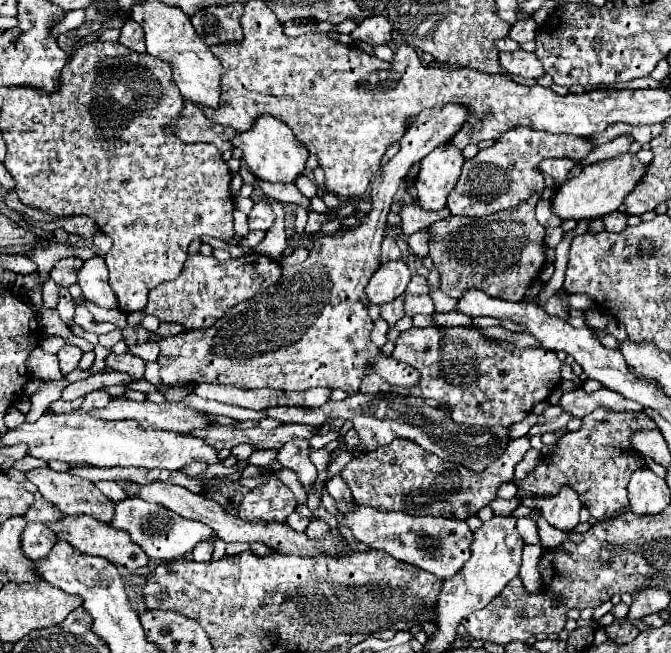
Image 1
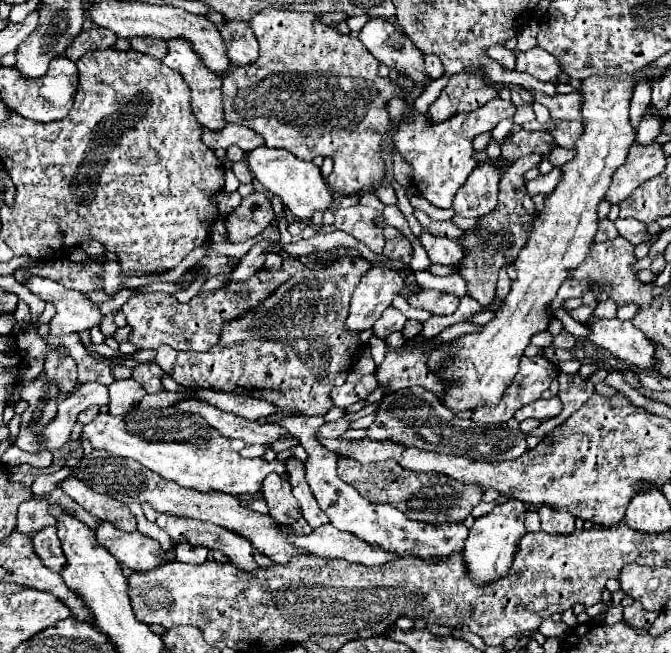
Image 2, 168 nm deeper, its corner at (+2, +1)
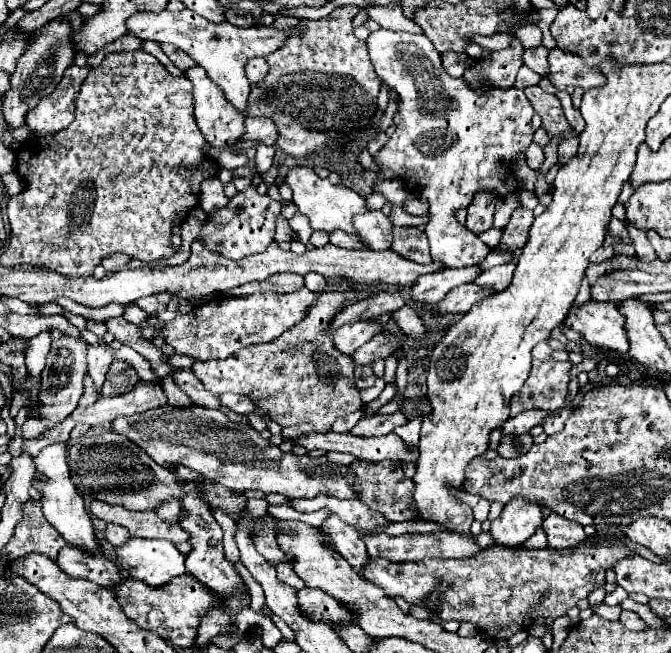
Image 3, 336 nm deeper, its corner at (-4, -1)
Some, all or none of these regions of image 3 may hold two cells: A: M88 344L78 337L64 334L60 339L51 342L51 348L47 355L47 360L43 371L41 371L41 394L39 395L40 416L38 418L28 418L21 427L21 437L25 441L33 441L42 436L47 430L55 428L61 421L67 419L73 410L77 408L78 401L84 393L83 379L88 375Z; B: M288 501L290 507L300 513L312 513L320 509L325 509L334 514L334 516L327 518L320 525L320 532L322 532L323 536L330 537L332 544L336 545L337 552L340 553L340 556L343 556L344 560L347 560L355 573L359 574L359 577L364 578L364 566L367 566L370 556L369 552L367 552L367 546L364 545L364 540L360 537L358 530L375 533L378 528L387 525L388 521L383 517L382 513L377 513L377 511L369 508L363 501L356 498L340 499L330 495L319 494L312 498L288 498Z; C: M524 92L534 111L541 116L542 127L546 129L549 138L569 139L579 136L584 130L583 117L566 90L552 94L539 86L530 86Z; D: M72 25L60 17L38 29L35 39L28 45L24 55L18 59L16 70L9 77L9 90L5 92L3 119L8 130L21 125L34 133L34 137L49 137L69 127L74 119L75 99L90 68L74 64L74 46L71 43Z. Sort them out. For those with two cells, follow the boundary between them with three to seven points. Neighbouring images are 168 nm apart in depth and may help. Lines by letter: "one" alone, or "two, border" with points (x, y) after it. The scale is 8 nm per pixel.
A: one
B: two, border (334, 516), (337, 515), (357, 530)
C: two, border (556, 94), (564, 116), (576, 135)
D: two, border (74, 64), (71, 64), (64, 71), (55, 90), (45, 96), (25, 116), (25, 123)

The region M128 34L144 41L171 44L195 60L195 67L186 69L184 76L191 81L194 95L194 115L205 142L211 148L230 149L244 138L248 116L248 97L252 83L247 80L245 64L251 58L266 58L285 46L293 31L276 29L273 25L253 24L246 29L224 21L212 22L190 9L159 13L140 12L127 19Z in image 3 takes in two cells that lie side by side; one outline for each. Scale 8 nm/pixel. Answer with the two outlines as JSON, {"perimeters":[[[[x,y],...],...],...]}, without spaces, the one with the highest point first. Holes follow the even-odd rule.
{"perimeters":[[[[187,8],[173,13],[167,9],[159,13],[135,13],[127,19],[126,24],[130,35],[144,41],[171,44],[177,49],[182,49],[187,56],[195,60],[196,66],[205,70],[209,79],[222,91],[225,100],[231,102],[242,116],[248,116],[248,97],[252,86],[246,77],[245,64],[251,58],[268,57],[285,46],[285,42],[293,35],[293,31],[276,29],[273,25],[256,23],[243,29],[226,20],[223,23],[212,22]]],[[[201,66],[191,67],[184,71],[184,76],[191,81],[194,95],[194,115],[205,142],[211,145],[211,148],[222,150],[230,149],[244,138],[245,119],[241,113],[235,110],[231,102],[225,100],[225,97],[219,87],[209,79],[207,73]]]]}

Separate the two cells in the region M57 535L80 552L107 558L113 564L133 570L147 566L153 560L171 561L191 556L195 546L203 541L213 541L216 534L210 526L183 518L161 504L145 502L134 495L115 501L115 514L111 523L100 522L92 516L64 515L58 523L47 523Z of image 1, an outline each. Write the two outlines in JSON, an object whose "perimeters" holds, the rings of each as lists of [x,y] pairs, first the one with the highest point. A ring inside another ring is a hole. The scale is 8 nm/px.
{"perimeters":[[[[129,495],[123,501],[115,501],[115,514],[111,525],[129,533],[131,541],[141,546],[141,549],[148,554],[149,559],[153,560],[171,561],[189,557],[197,544],[203,543],[203,541],[213,541],[216,537],[214,531],[207,524],[188,520],[161,504],[145,502],[134,495]]],[[[82,514],[79,516],[64,515],[58,523],[47,523],[57,535],[58,540],[65,540],[80,552],[107,558],[113,564],[133,570],[147,566],[150,559],[148,554],[141,549],[141,546],[131,541],[129,533],[114,528],[111,523],[100,522],[92,516]]]]}

